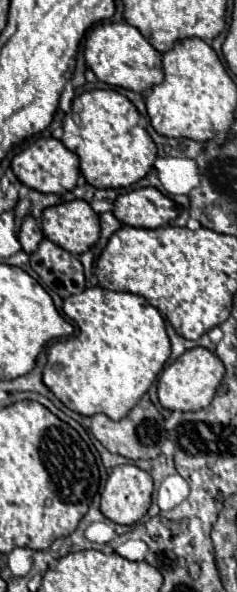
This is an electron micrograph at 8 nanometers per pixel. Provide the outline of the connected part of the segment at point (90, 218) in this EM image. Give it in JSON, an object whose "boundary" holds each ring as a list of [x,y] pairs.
{"boundary":[[[81,199],[45,209],[41,215],[41,225],[47,239],[73,255],[89,251],[101,235],[99,215],[87,201]]]}

